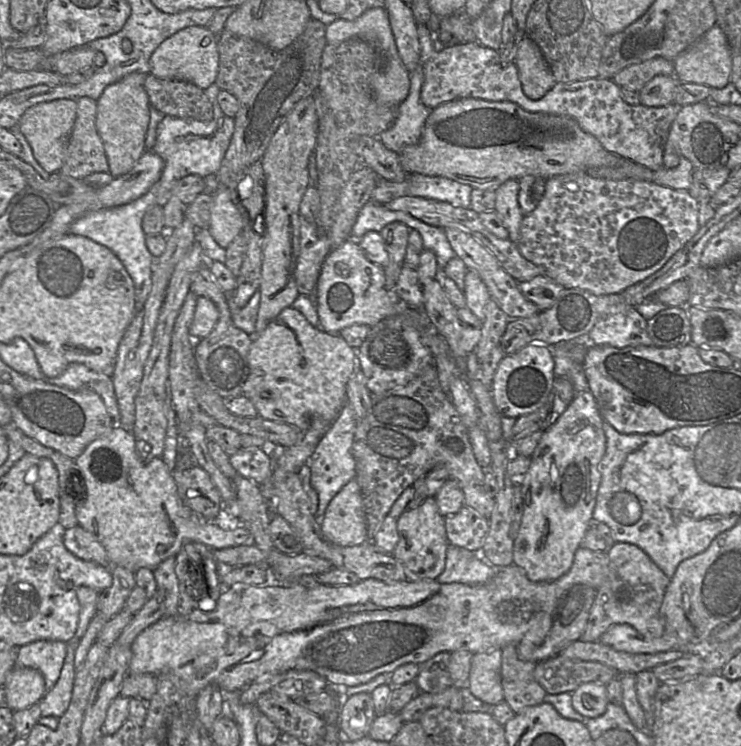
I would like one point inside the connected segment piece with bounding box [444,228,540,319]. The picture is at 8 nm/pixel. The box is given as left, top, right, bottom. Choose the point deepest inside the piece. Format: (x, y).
(503, 288)

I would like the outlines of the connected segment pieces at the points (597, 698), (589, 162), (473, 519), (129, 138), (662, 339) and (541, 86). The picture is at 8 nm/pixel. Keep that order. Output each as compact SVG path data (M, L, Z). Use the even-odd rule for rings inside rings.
M587 682L572 692L573 708L587 718L601 716L608 703L607 689L603 683Z
M475 98L453 100L432 109L420 141L398 154L408 174L442 176L474 189L494 191L505 181L526 175L548 179L595 167L615 167L628 160L607 151L569 116L532 113L510 101Z
M464 505L456 514L445 517L448 543L470 551L482 549L489 530L489 518Z
M132 72L107 86L97 100L96 129L103 142L109 173L115 178L128 173L146 151L150 103L144 82L147 74Z
M687 306L663 309L647 320L647 332L657 347L677 347L691 343L692 326Z
M527 35L519 45L514 64L523 92L532 100L542 98L556 83L540 48Z

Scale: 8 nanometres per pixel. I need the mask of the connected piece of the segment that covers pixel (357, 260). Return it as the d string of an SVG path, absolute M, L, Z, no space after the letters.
M349 239L339 247L332 249L322 263L321 272L316 283L314 301L321 328L329 333L340 331L354 324L369 327L377 324L377 312L387 302L389 289L385 285L384 268L369 261L358 244L359 239Z

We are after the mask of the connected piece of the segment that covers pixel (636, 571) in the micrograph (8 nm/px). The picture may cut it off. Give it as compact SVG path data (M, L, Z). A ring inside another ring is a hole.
M615 542L607 550L616 580L604 582L597 590L588 622L580 640L597 642L615 624L629 624L646 638L658 638L665 633L665 620L660 608L670 579L638 546ZM619 586L623 593L618 593Z

